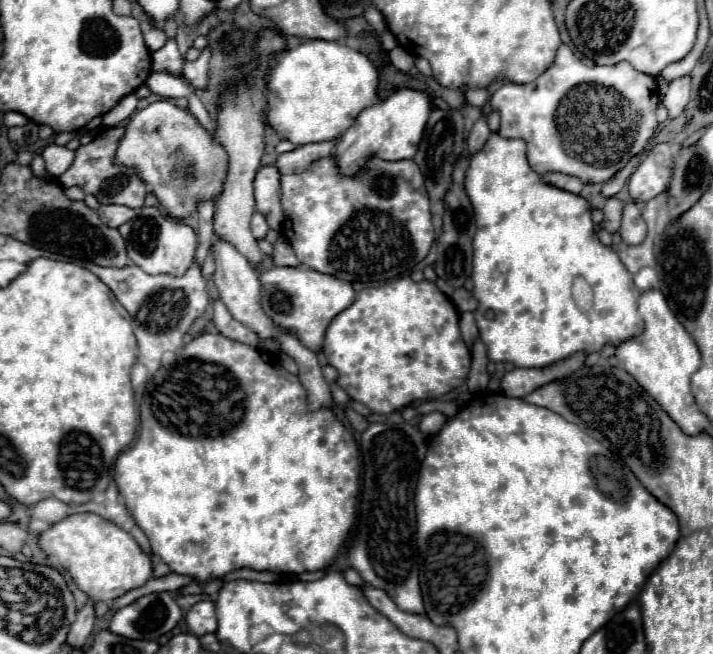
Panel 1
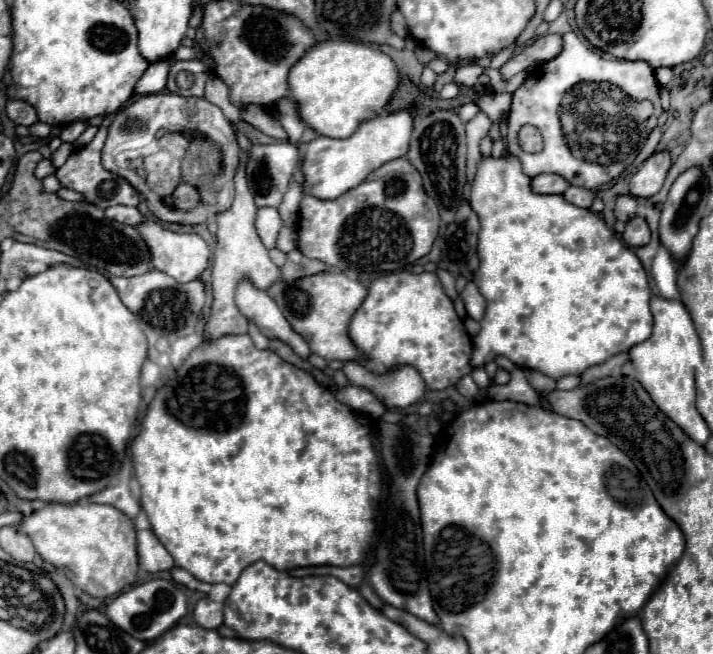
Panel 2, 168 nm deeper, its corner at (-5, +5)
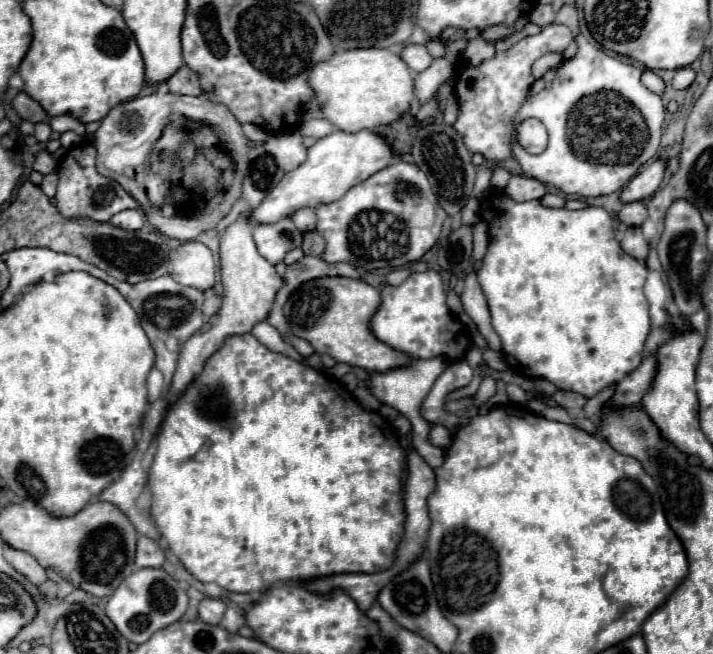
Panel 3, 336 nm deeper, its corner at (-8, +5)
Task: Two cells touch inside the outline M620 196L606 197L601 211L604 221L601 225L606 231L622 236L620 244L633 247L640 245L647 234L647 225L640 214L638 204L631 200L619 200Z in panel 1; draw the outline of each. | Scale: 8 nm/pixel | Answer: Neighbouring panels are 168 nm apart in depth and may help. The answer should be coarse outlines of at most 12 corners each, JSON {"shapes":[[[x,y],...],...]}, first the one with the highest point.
{"shapes":[[[606,197],[601,211],[606,231],[616,235],[626,200]],[[636,202],[623,208],[620,244],[640,245],[647,225]]]}

